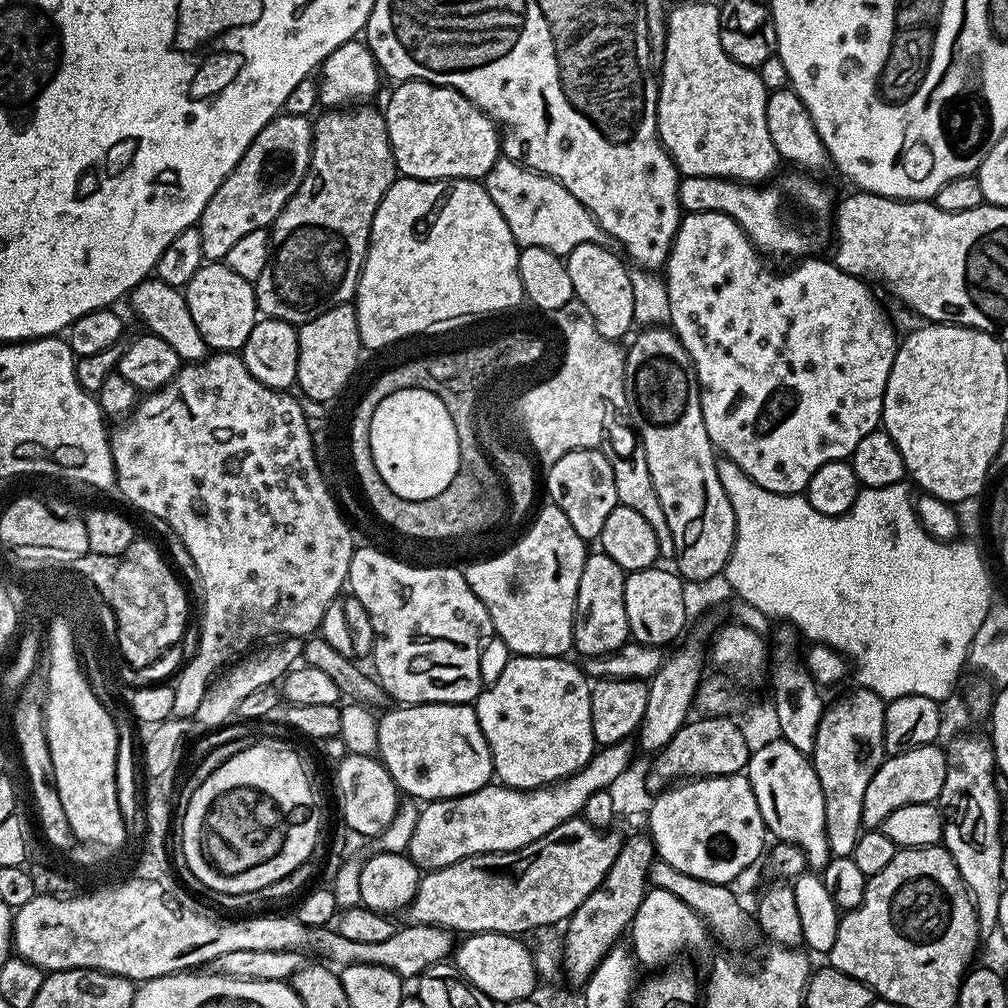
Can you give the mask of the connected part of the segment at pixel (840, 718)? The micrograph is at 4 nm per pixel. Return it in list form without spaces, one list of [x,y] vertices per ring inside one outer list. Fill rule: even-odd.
[[[859,686],[825,707],[818,722],[810,759],[825,795],[825,834],[832,856],[851,856],[864,828],[862,798],[870,778],[886,759],[884,751],[884,710],[886,701]]]

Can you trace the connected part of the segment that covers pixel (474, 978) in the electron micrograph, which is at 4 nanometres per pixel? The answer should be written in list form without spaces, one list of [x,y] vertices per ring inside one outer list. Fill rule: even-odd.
[[[474,932],[463,937],[454,952],[454,967],[468,983],[486,994],[497,1005],[507,1006],[515,1000],[527,1000],[533,995],[538,973],[533,949],[527,948],[519,936],[497,932]]]

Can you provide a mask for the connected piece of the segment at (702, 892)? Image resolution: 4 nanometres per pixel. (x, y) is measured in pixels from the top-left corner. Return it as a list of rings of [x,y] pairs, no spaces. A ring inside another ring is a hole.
[[[659,858],[652,861],[648,868],[649,885],[658,890],[670,890],[674,898],[682,898],[690,910],[694,910],[704,921],[709,933],[717,936],[728,948],[748,948],[760,936],[760,928],[757,926],[753,913],[748,912],[740,905],[740,900],[731,891],[727,884],[715,884],[706,882],[702,878],[690,878],[690,874],[682,874],[682,870],[674,870],[670,862]]]

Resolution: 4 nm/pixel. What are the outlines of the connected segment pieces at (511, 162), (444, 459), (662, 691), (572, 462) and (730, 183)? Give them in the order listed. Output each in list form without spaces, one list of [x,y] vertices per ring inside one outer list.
[[[501,158],[489,170],[486,187],[490,198],[494,198],[494,206],[502,210],[502,218],[506,218],[506,226],[510,226],[510,234],[514,234],[516,243],[529,248],[538,246],[550,250],[556,256],[567,257],[570,250],[579,244],[595,244],[605,239],[605,234],[596,219],[551,176],[542,176],[531,168],[512,158]]]
[[[430,390],[389,391],[382,398],[382,403],[378,406],[378,410],[374,410],[374,418],[370,418],[370,454],[374,454],[374,466],[378,466],[378,474],[382,474],[382,482],[386,482],[386,486],[390,486],[390,490],[394,490],[394,494],[398,494],[398,498],[425,500],[426,498],[434,498],[438,494],[442,494],[442,490],[446,490],[446,486],[450,486],[450,482],[454,482],[454,478],[461,475],[460,440],[461,437],[458,434],[458,430],[454,430],[454,418],[450,418],[450,410],[446,410],[442,398],[430,394]]]
[[[692,640],[672,656],[670,654],[649,679],[646,711],[636,732],[636,739],[647,754],[655,754],[663,749],[670,738],[687,723],[690,716],[688,712],[693,709],[696,692],[704,678],[701,666],[704,660],[706,662],[705,647],[703,650],[700,641]]]
[[[594,448],[574,450],[555,460],[547,469],[547,499],[556,504],[562,514],[566,514],[570,526],[574,526],[574,534],[578,534],[578,538],[585,542],[599,541],[602,525],[606,523],[606,518],[610,518],[610,510],[614,510],[618,503],[612,461],[602,453],[603,451]]]
[[[796,174],[800,176],[784,176],[781,178],[777,184],[772,184],[773,182],[765,183],[763,186],[757,186],[756,184],[746,184],[743,182],[737,182],[735,180],[725,180],[723,176],[685,176],[680,181],[680,206],[685,213],[690,212],[721,212],[726,214],[730,218],[734,218],[738,222],[738,226],[742,226],[742,230],[747,234],[749,238],[752,239],[752,244],[756,249],[761,253],[767,254],[769,257],[772,256],[796,256],[795,258],[808,258],[813,254],[819,253],[816,252],[824,243],[828,240],[828,232],[830,236],[830,229],[834,224],[834,199],[819,184],[816,180],[811,180],[811,175],[808,174]]]

